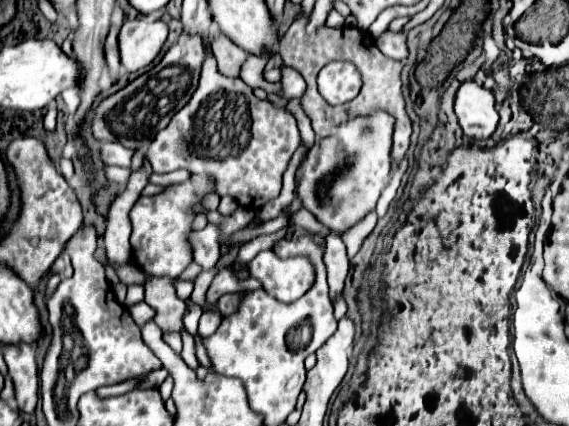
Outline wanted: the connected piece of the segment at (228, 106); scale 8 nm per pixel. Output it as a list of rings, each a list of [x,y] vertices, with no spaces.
[[[214,55],[202,65],[200,85],[192,99],[182,107],[168,127],[152,141],[146,157],[154,173],[188,169],[190,173],[206,173],[216,179],[216,193],[230,195],[242,207],[256,205],[262,209],[282,191],[282,173],[296,147],[300,131],[294,115],[272,101],[254,97],[242,79],[226,79],[218,73]]]

